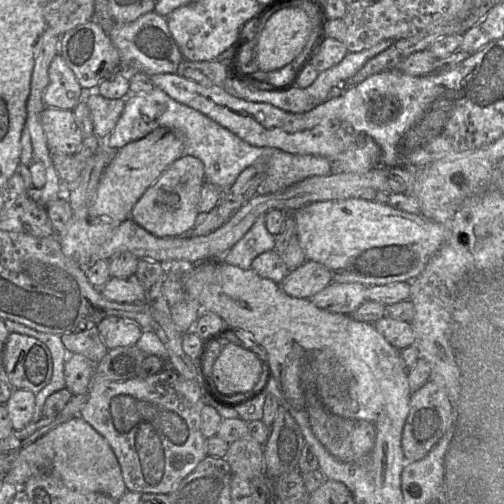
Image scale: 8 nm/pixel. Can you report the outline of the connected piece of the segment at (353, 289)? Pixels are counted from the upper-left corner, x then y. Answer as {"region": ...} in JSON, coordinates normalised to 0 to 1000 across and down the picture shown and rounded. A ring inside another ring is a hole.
{"region":[[[659,560],[615,595],[641,615],[694,625],[726,597],[728,571],[710,560]]]}

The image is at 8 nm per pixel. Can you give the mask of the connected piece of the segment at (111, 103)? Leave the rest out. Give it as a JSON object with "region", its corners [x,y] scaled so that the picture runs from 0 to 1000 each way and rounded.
{"region":[[[173,187],[165,196],[181,226],[185,266],[198,276],[216,268],[242,226],[248,198],[214,196],[196,187]]]}

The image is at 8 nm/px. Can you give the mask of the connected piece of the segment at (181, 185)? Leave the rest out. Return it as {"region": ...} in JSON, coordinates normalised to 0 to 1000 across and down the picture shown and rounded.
{"region":[[[361,308],[286,381],[264,409],[258,433],[313,470],[347,470],[373,460],[395,425],[397,381],[407,363],[405,327],[379,308]]]}

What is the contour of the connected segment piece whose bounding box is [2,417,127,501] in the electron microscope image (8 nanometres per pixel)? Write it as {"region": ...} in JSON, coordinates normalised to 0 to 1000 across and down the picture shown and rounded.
{"region":[[[145,827],[42,889],[4,948],[46,966],[67,942],[103,942],[145,972],[161,978],[196,976],[232,994],[252,974],[238,923],[216,879],[161,827]]]}

